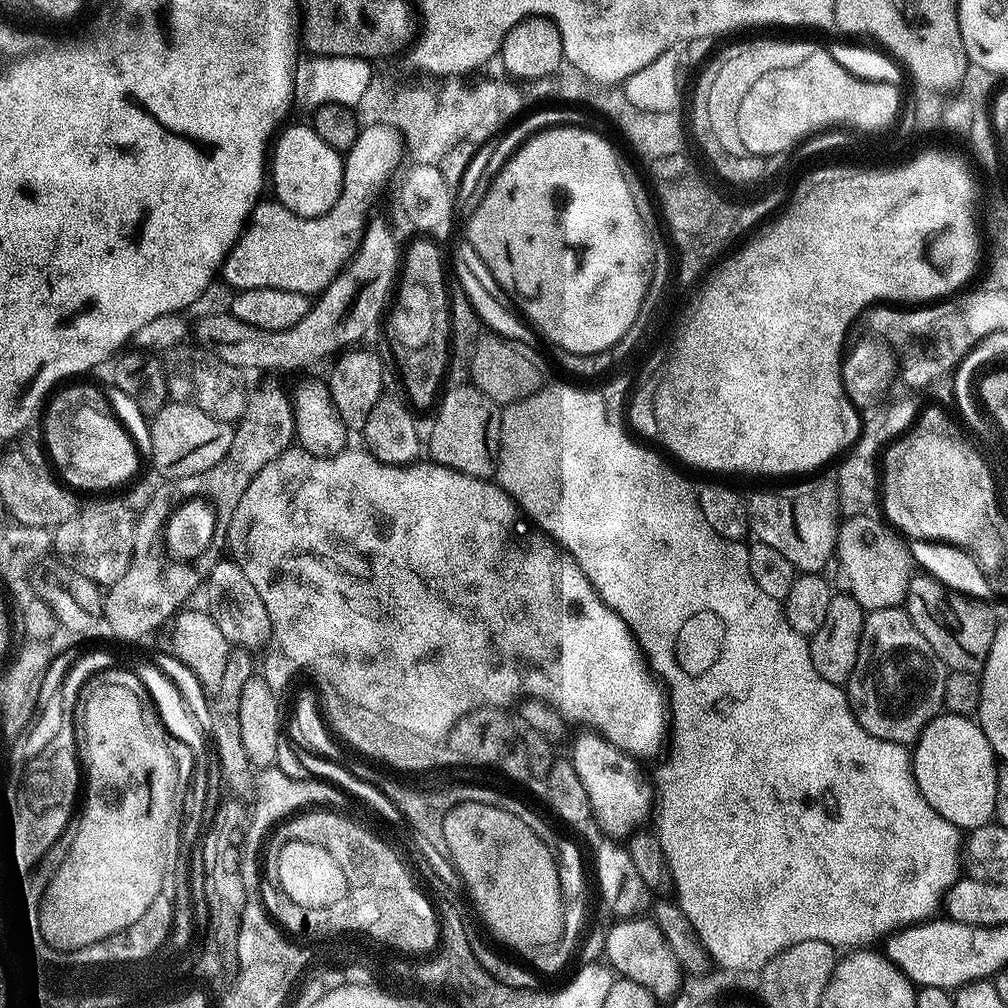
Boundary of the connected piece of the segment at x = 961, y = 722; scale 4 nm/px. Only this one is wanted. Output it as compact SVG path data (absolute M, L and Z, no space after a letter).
M945 711L920 731L910 752L912 773L922 798L955 828L971 830L993 823L996 814L998 757L973 717Z

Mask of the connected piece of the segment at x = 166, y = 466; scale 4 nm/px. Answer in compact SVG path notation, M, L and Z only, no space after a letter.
M169 402L164 405L162 411L155 413L151 417L152 420L152 464L161 472L161 477L167 478L169 480L186 478L190 474L202 474L202 470L210 470L211 468L216 467L217 464L221 464L224 460L228 459L228 452L233 448L237 443L236 434L231 423L226 421L219 421L218 418L214 418L207 412L198 409L197 406L194 406L192 403L187 404L178 404Z

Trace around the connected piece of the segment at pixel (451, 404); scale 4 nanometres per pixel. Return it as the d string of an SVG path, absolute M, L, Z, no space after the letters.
M452 386L449 389L439 397L436 421L432 424L432 433L426 436L427 451L428 448L432 451L431 459L437 464L462 474L491 477L500 459L501 409L475 386Z

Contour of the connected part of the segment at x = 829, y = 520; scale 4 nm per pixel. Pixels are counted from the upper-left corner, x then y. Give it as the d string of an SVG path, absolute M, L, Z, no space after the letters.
M804 478L801 484L792 484L789 488L772 488L769 492L756 492L751 497L747 497L746 503L748 506L748 527L751 535L756 540L766 542L766 546L774 546L774 550L779 550L789 562L794 565L797 573L800 574L820 574L826 562L831 556L836 555L836 539L840 533L840 525L842 523L842 513L840 511L840 499L836 496L836 486L831 479L828 480L812 480L816 478Z

